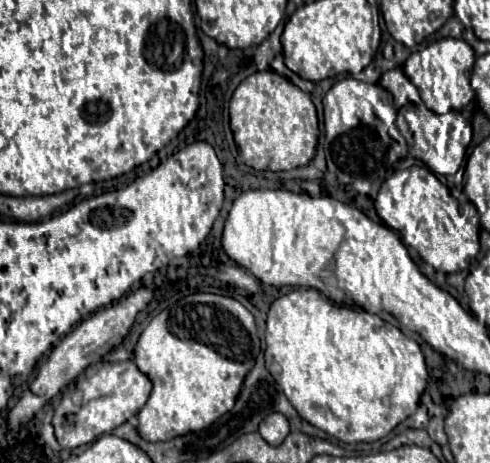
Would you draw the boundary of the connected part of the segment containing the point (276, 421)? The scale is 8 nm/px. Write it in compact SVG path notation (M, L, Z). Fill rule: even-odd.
M269 414L269 418L265 418L259 426L259 434L271 446L279 446L285 440L285 436L289 434L289 422L283 414Z

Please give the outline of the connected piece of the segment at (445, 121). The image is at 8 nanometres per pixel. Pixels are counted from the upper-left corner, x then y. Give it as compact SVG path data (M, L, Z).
M407 104L398 112L403 113L412 136L415 136L415 140L409 144L408 153L419 158L419 160L423 160L435 174L455 174L461 167L467 147L472 141L471 122L465 120L464 116L458 111L438 115L424 104L419 104L419 106Z

